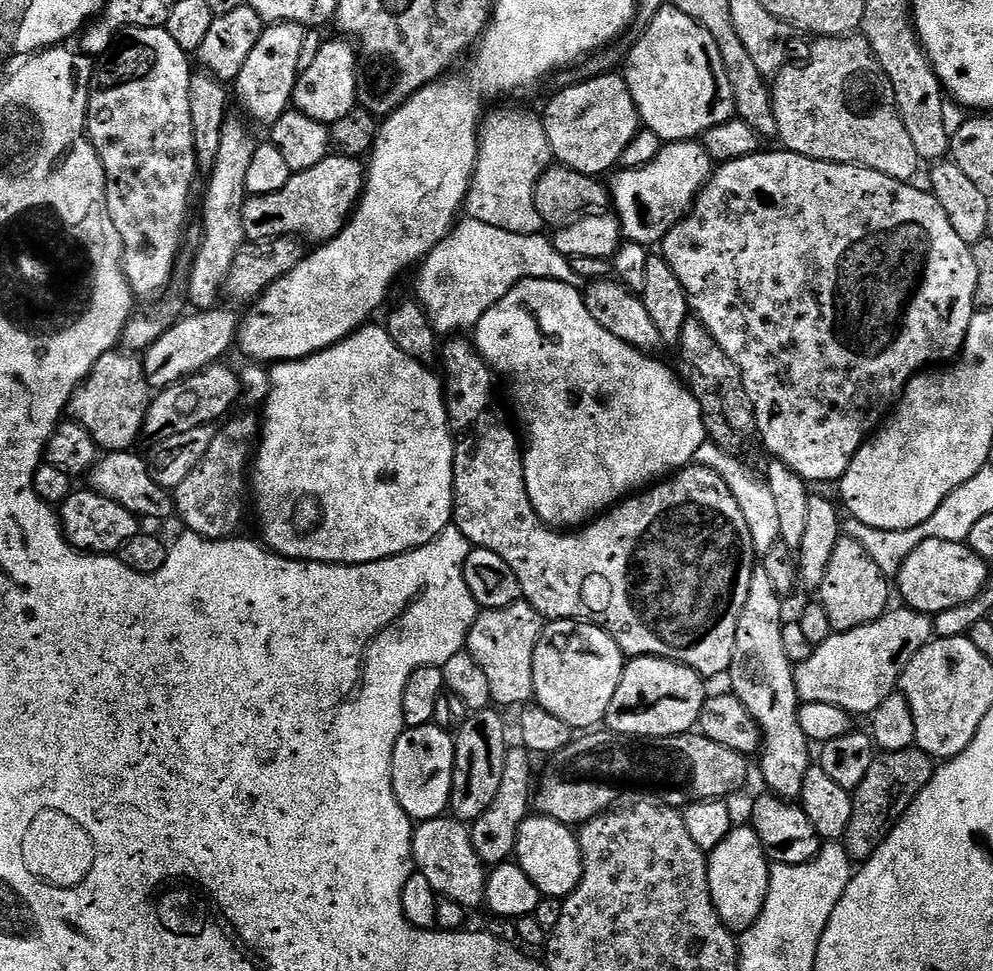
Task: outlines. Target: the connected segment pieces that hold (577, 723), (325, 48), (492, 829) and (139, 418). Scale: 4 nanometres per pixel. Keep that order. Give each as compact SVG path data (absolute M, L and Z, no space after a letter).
M575 620L551 621L551 623L543 629L540 644L534 650L534 660L532 662L532 694L535 703L539 704L540 707L545 708L547 712L554 716L554 718L560 718L562 722L566 722L568 727L573 730L579 730L579 728L584 728L580 730L595 729L592 728L595 724L597 724L597 726L603 725L606 710L610 710L610 698L614 698L614 690L618 690L618 682L624 673L625 663L626 657L624 655L624 651L622 651L622 649L618 646L618 642L614 642L612 635L604 631L604 629L595 626L581 626Z
M325 39L321 43L318 58L314 58L313 64L296 77L291 103L291 107L306 114L306 118L314 118L314 122L322 122L329 126L338 122L338 118L346 118L346 114L355 112L358 108L358 52L351 39L339 39Z
M509 747L505 751L502 783L498 786L498 794L494 794L494 802L490 802L483 814L470 824L474 854L485 866L505 863L513 855L516 849L516 834L522 822L530 815L530 801L534 796L533 757L525 752L523 747L515 747Z
M123 350L102 354L92 373L76 387L66 407L71 423L81 427L104 452L126 452L141 437L153 391L144 377L143 363Z

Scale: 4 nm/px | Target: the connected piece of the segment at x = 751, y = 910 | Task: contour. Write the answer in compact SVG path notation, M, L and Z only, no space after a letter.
M750 826L733 827L718 842L714 851L707 853L708 893L721 924L733 934L742 934L758 918L768 889L770 861L764 855L764 847L758 842L756 831Z

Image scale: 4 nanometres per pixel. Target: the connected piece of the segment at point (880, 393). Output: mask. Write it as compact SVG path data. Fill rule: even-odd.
M761 150L755 152L753 156L746 158L738 158L731 160L729 164L720 164L713 171L708 183L704 185L700 195L696 197L696 202L689 210L687 216L683 220L679 220L676 225L664 235L662 241L662 255L664 261L670 266L670 270L674 270L674 274L682 290L688 295L689 309L694 313L695 319L700 321L700 325L706 329L712 336L714 342L720 349L730 358L730 362L736 367L736 374L740 377L740 387L744 389L744 398L749 408L752 410L752 422L754 425L755 435L760 436L760 440L764 443L766 451L772 455L771 459L780 465L784 465L795 476L800 477L805 482L813 482L812 480L832 480L839 481L844 471L850 466L850 462L854 458L854 454L864 444L869 436L873 435L879 429L882 421L891 413L896 406L896 401L900 399L904 388L915 376L919 376L929 366L940 366L945 362L951 362L960 354L961 348L964 347L964 339L968 333L968 327L972 321L972 314L976 308L976 271L974 270L974 258L972 257L971 247L962 242L962 238L958 238L954 226L950 226L950 218L946 218L946 214L942 210L942 206L938 206L936 197L927 191L919 192L912 182L903 180L895 180L886 174L878 174L878 170L870 170L869 168L859 168L856 164L831 164L828 160L815 160L809 156L799 156L796 152L787 150L779 150L780 152L767 152Z

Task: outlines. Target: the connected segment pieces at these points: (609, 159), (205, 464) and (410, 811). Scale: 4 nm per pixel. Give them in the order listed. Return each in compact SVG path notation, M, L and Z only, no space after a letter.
M623 75L593 76L591 80L581 80L559 90L561 92L542 113L553 157L563 167L573 168L587 176L600 178L603 172L611 173L619 165L622 150L642 128L634 98Z
M259 415L240 416L229 428L220 428L210 442L210 450L182 486L174 490L174 512L187 531L207 540L227 540L235 537L244 520L244 496L246 500L246 473L262 427Z
M434 722L417 728L405 728L392 754L392 789L398 806L413 822L435 820L449 811L454 782L453 733Z

